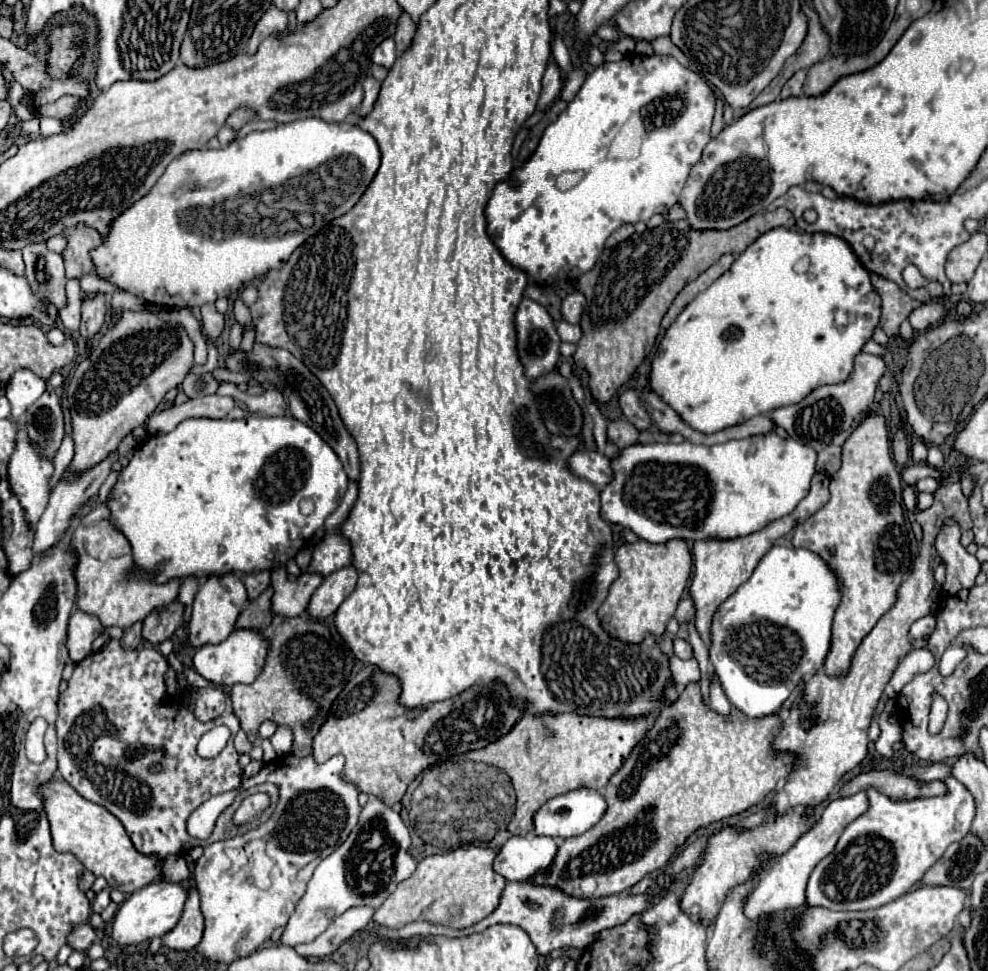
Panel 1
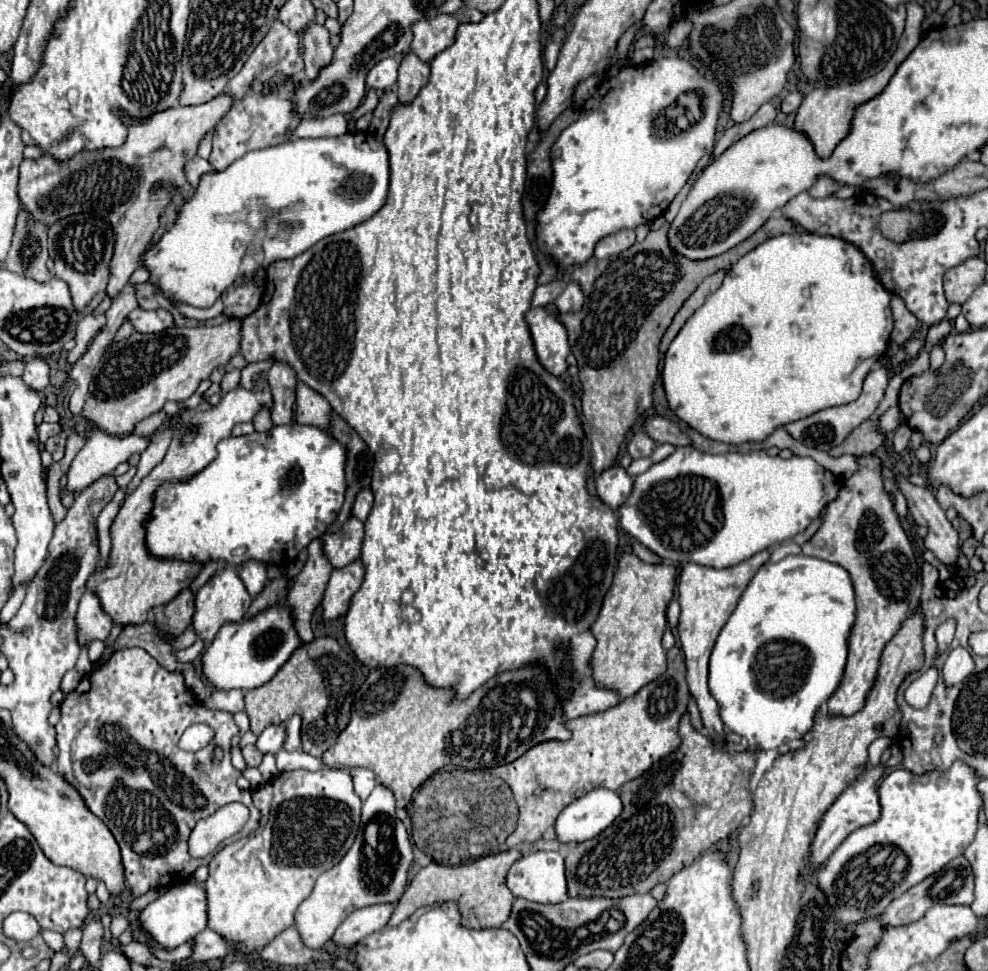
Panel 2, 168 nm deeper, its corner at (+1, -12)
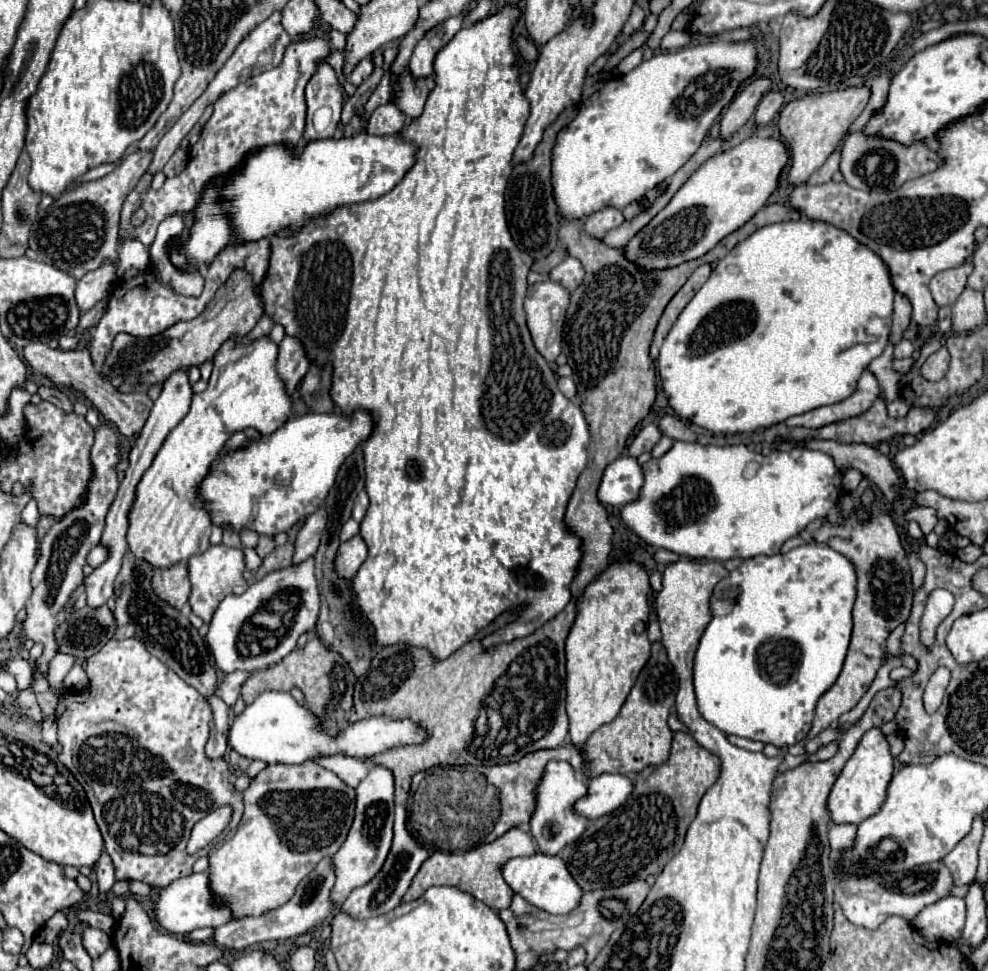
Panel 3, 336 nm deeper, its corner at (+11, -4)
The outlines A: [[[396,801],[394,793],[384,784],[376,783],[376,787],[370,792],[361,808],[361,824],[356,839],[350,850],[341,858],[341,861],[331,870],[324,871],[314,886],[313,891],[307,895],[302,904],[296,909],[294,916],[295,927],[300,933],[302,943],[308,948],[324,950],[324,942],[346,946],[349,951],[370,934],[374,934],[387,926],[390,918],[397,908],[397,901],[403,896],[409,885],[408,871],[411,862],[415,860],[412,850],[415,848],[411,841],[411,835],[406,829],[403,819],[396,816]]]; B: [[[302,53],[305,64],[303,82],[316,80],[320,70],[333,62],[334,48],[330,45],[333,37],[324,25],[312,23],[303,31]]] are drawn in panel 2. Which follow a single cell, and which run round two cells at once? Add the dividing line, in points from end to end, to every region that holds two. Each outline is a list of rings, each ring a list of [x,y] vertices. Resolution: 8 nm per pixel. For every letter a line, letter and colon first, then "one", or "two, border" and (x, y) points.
A: two, border (396, 902), (389, 901), (354, 909), (337, 926), (330, 938), (331, 941)
B: one

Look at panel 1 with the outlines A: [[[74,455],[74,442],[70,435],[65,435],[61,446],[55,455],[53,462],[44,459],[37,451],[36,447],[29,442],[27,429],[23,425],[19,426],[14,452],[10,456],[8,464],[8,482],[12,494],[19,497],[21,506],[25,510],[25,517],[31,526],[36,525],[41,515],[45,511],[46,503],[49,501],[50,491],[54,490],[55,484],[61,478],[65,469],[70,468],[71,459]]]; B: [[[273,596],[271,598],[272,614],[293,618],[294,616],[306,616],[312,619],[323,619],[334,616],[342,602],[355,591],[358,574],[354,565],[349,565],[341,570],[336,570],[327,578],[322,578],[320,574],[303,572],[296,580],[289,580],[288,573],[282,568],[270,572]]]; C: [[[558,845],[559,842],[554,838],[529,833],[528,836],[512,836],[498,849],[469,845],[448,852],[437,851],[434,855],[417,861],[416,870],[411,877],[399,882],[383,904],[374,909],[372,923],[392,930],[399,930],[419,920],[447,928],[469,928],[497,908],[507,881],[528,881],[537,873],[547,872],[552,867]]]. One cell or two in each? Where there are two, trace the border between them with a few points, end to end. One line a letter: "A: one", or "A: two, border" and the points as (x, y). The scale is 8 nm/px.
A: two, border (52, 462), (53, 468), (47, 481), (49, 491)
B: two, border (324, 578), (312, 593), (305, 613)
C: two, border (497, 849), (492, 859), (492, 868), (508, 880)

